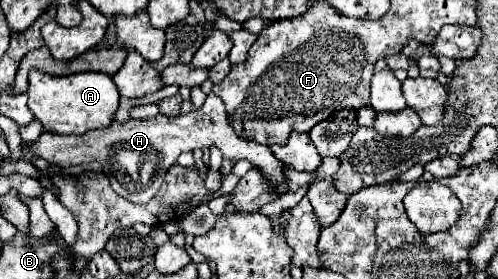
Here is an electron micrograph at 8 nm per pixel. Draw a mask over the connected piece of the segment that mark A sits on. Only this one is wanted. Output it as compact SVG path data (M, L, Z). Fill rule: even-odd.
M30 70L28 76L28 106L44 130L54 134L84 134L88 130L108 128L118 110L120 94L112 78L104 72L80 72L70 76L50 76Z

